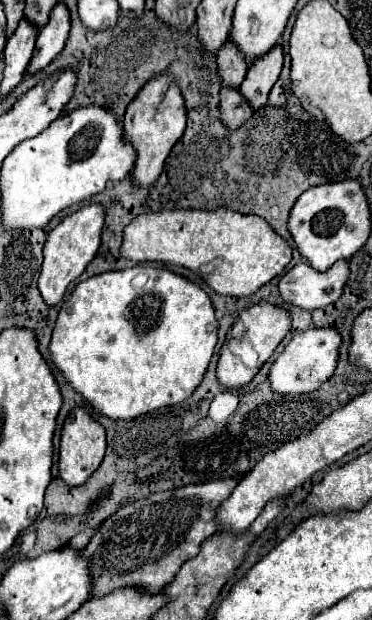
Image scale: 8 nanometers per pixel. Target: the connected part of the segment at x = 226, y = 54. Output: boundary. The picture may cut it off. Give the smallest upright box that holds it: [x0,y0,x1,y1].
[216,42,248,88]

